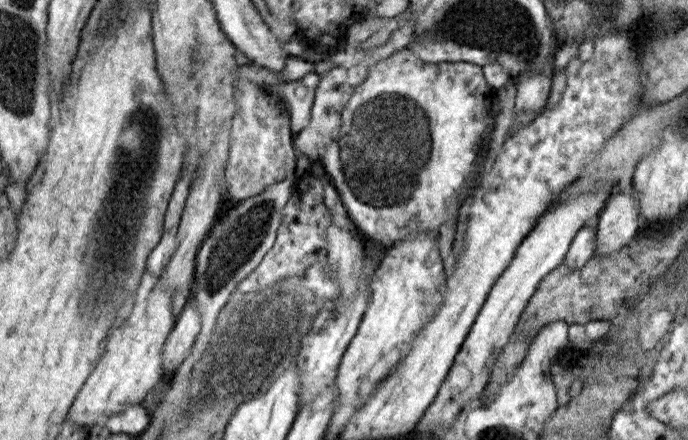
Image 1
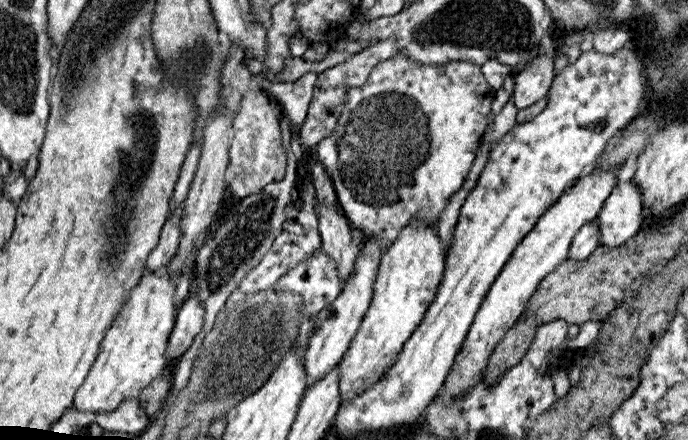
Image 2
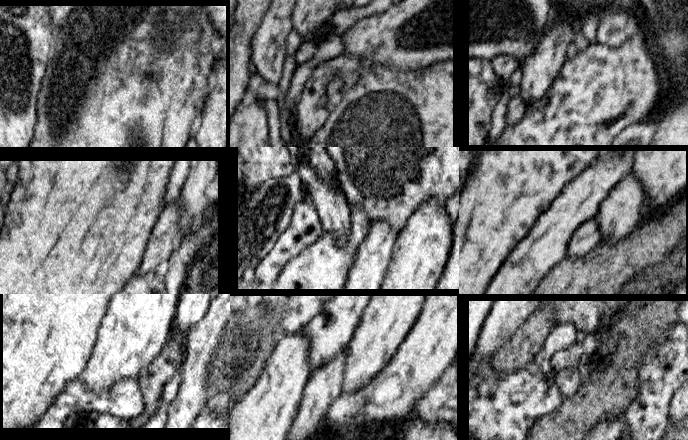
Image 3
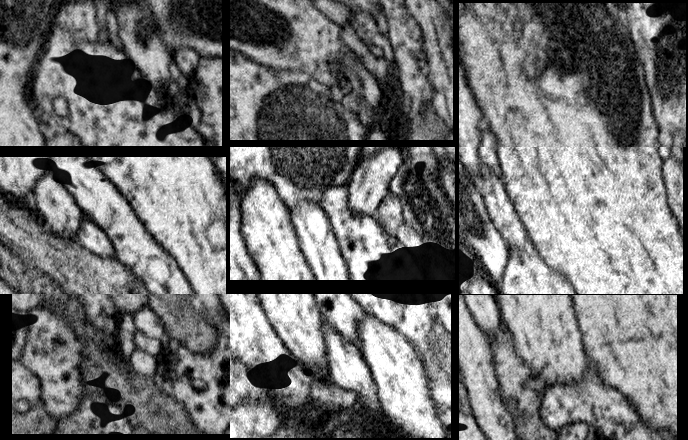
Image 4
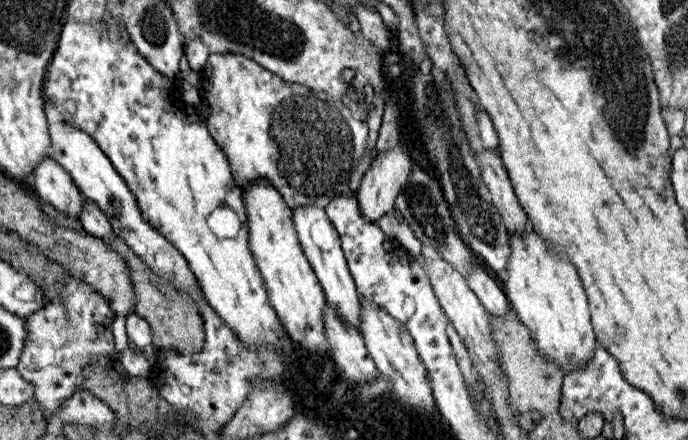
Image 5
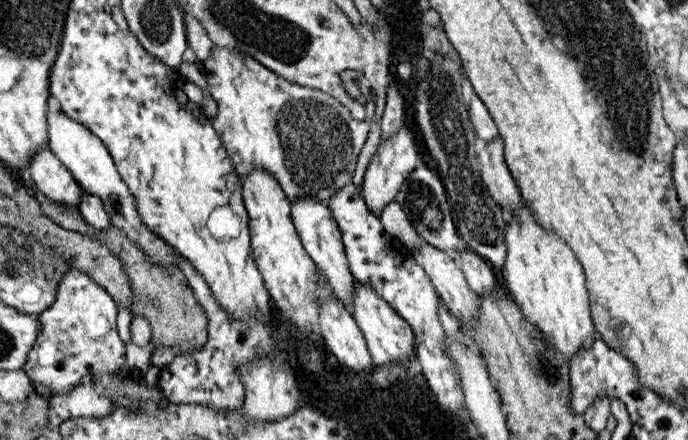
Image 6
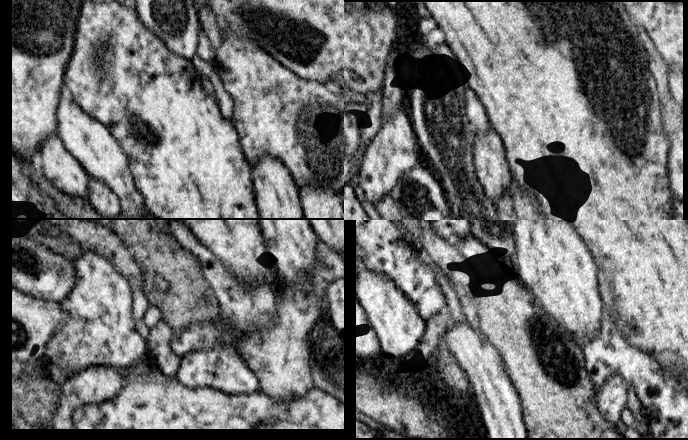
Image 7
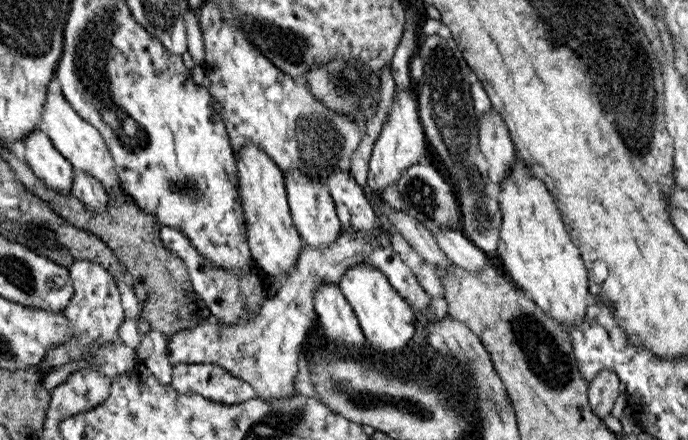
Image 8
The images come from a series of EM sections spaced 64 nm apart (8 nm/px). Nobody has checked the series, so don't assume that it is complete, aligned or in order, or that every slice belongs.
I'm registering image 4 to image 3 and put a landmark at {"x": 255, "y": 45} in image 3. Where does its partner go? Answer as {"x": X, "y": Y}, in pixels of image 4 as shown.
{"x": 420, "y": 38}

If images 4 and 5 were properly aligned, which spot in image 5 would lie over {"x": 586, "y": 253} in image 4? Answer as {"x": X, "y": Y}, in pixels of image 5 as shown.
{"x": 591, "y": 253}

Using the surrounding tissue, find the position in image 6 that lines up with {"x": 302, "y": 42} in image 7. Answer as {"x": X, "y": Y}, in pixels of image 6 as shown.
{"x": 290, "y": 44}

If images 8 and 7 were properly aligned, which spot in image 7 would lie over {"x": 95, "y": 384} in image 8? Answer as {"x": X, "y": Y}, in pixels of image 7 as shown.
{"x": 106, "y": 373}

